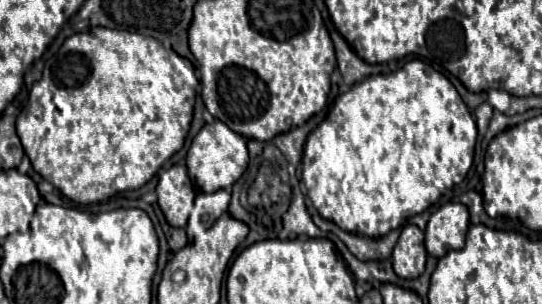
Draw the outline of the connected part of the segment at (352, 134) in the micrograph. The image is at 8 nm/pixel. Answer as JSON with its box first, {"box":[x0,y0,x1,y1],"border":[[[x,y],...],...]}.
{"box":[303,60,477,238],"border":[[[411,60],[397,72],[391,72],[391,74],[385,74],[385,76],[379,74],[379,76],[371,76],[363,82],[357,82],[349,92],[345,92],[343,96],[339,96],[335,100],[327,118],[307,136],[305,150],[303,150],[303,184],[307,188],[309,200],[313,202],[313,206],[317,208],[317,212],[325,220],[335,222],[341,230],[351,232],[351,234],[359,234],[359,236],[367,236],[367,238],[381,238],[389,230],[399,228],[407,218],[427,210],[431,204],[435,204],[439,200],[439,196],[447,188],[453,188],[455,184],[459,184],[465,178],[465,174],[469,172],[469,168],[473,164],[475,140],[477,140],[475,120],[473,120],[469,108],[465,106],[465,102],[461,100],[461,96],[457,94],[457,90],[453,88],[453,84],[441,72],[433,70],[429,64],[425,64],[421,60]]]}

